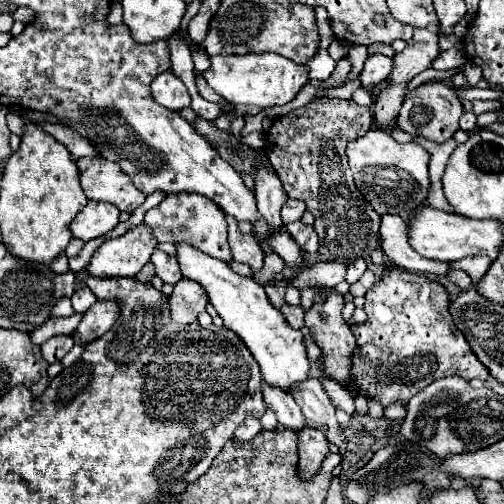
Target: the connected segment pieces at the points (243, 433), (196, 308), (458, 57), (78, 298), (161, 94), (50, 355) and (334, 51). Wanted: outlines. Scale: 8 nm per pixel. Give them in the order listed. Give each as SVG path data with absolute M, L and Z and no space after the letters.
M250 417L250 419L246 419L244 425L240 425L240 427L234 431L234 439L240 441L240 443L246 443L246 441L252 441L260 431L262 431L260 419Z
M180 279L174 285L174 293L170 297L170 311L172 311L172 319L176 323L182 325L190 325L194 321L198 321L198 313L206 309L208 303L208 295L204 291L204 287L200 287L200 283L196 281L188 281L188 279Z
M454 45L452 49L444 51L444 53L432 63L432 67L434 67L434 69L458 69L458 67L462 67L466 61L468 61L468 57L464 55L464 47L462 47L462 45Z
M82 287L80 291L76 291L72 295L72 307L76 313L86 313L94 303L96 303L96 297L92 295L92 291L88 287Z
M170 71L160 73L152 81L150 91L152 91L152 99L156 99L156 103L160 103L162 107L166 107L170 111L180 111L190 105L188 89Z
M54 335L46 343L42 343L42 355L46 355L48 363L60 363L62 357L74 347L70 335Z
M334 39L332 43L330 43L330 57L334 59L334 61L340 61L342 57L346 57L348 55L348 49L350 49L350 43L346 43L346 41L342 41L342 39Z

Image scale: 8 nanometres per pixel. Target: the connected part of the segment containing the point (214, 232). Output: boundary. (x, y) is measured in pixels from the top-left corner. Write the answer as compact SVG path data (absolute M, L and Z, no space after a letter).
M166 195L166 199L150 209L144 217L146 227L152 229L158 243L188 243L204 253L210 253L213 258L222 259L224 262L233 259L230 245L228 245L228 225L226 215L212 203L210 199L204 199L202 195Z

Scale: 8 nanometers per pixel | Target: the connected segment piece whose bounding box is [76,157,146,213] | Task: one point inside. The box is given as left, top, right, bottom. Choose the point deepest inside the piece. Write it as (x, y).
(101, 180)

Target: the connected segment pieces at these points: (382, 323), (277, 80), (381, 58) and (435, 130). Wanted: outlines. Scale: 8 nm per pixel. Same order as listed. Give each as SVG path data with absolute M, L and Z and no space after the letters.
M390 267L388 273L384 273L365 295L364 310L368 317L366 323L352 327L352 333L358 343L356 355L352 357L352 379L356 381L356 387L360 391L368 391L370 397L378 399L386 407L394 401L402 401L406 405L412 395L416 395L440 377L460 375L468 381L476 377L488 379L488 369L478 361L464 335L452 323L448 307L450 297L442 283L432 281L424 275L400 271L398 267Z
M246 53L246 55L216 55L210 57L210 67L204 71L208 85L232 105L256 105L260 109L284 105L308 83L308 67L298 65L276 53Z
M370 55L364 63L364 69L360 73L360 81L362 81L362 87L364 89L370 89L372 85L384 81L390 73L392 73L392 67L394 67L394 61L386 55Z
M432 81L432 83L424 83L418 89L410 91L404 97L402 109L398 113L398 125L402 131L414 135L414 137L426 137L434 143L444 143L446 139L450 139L460 127L458 127L458 119L464 113L462 103L456 97L456 91L450 89L448 85L440 83L440 81Z

